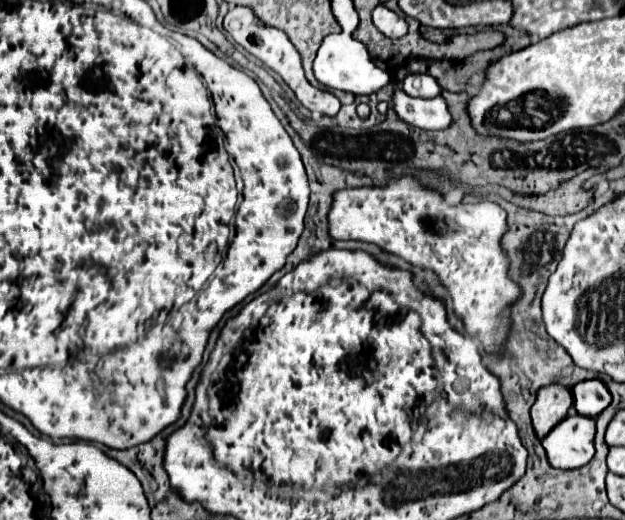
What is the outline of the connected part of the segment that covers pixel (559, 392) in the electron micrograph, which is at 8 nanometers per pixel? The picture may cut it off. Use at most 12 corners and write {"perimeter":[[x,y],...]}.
{"perimeter":[[562,384],[540,388],[532,426],[544,438],[564,420],[572,402]]}

